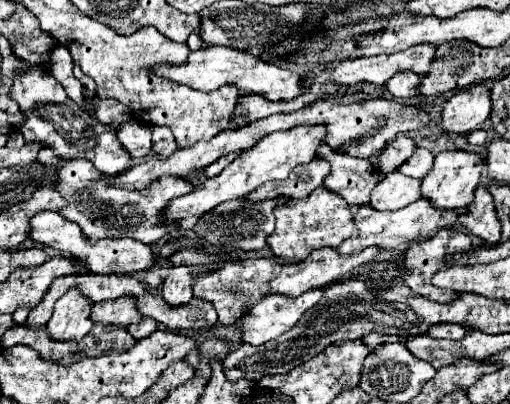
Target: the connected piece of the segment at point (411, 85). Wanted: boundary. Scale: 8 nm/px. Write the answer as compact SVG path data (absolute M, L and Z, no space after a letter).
M398 73L398 75L394 75L394 77L386 83L386 89L388 89L394 97L402 97L402 99L420 95L418 87L420 87L420 77L416 77L414 73Z

